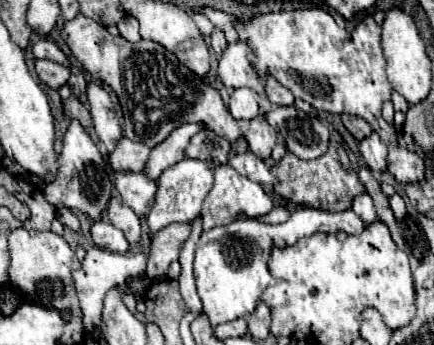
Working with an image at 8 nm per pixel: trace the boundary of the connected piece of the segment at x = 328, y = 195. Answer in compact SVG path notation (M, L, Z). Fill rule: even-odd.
M331 145L325 155L313 161L303 161L295 157L291 151L287 151L287 155L275 167L271 167L271 173L279 179L279 185L275 187L275 191L281 197L287 197L297 205L307 205L323 211L345 211L351 207L353 197L365 193L365 187L359 183L357 173L355 171L347 173L341 169L335 145Z

